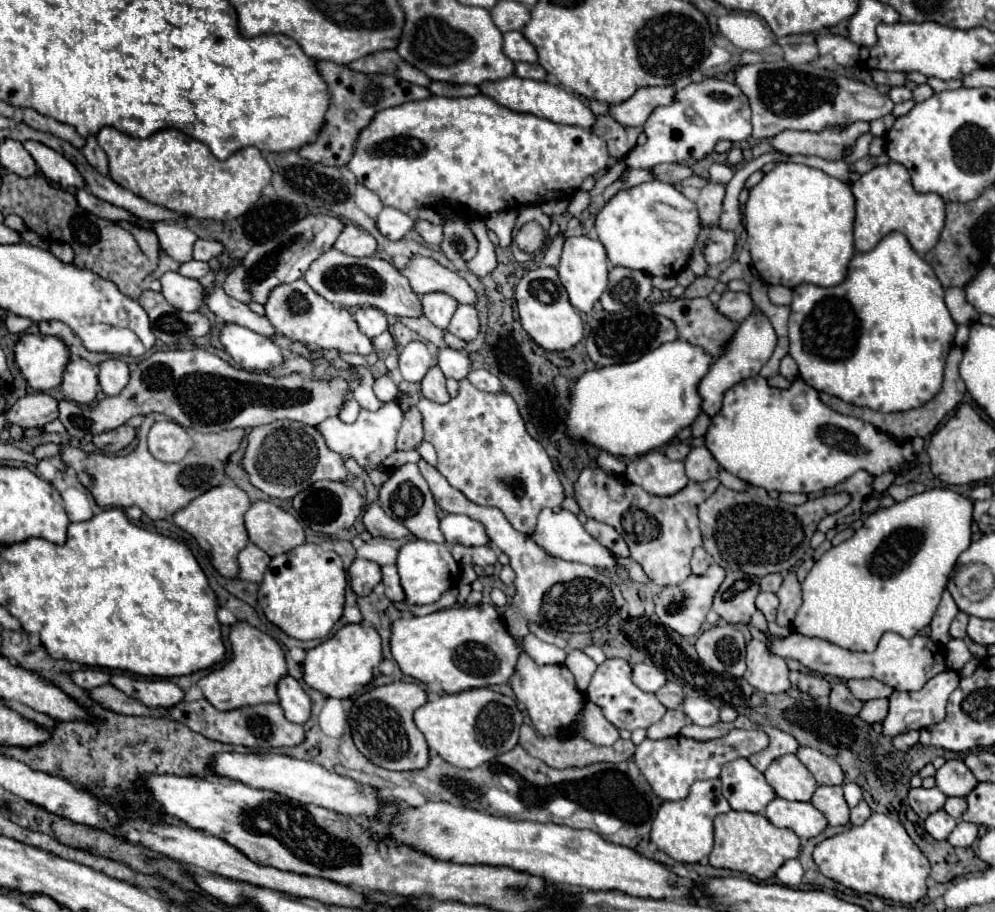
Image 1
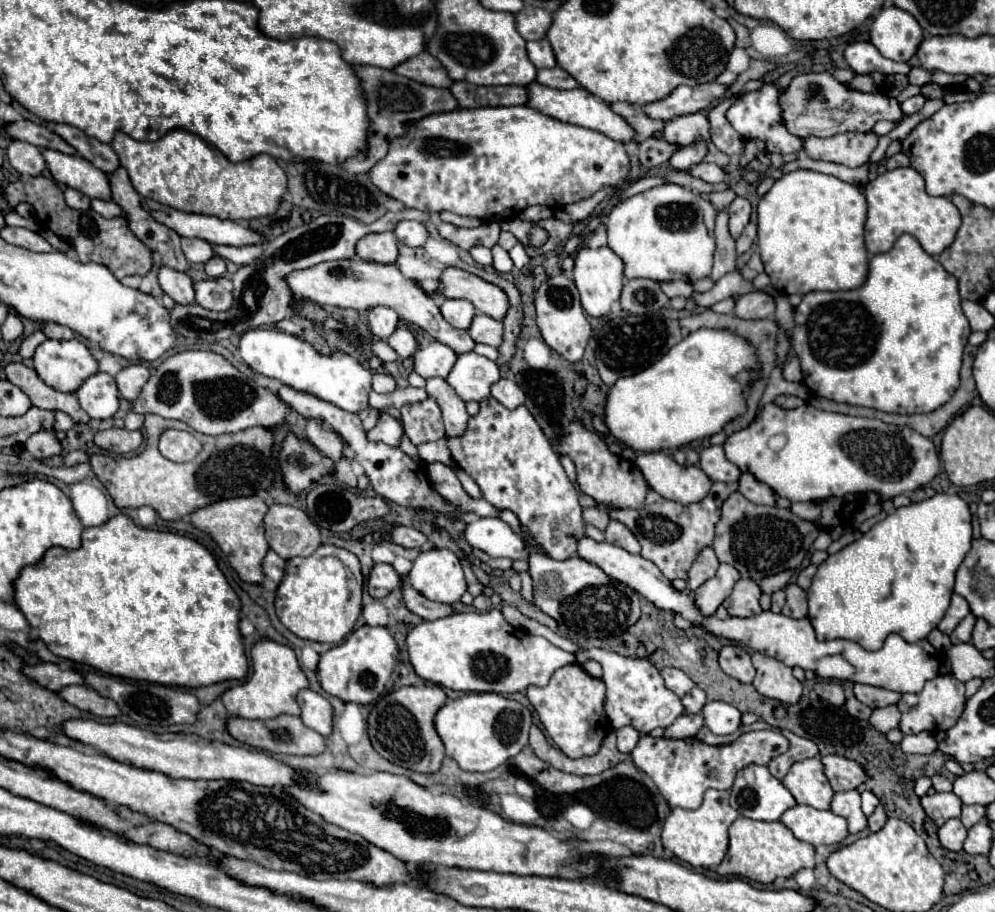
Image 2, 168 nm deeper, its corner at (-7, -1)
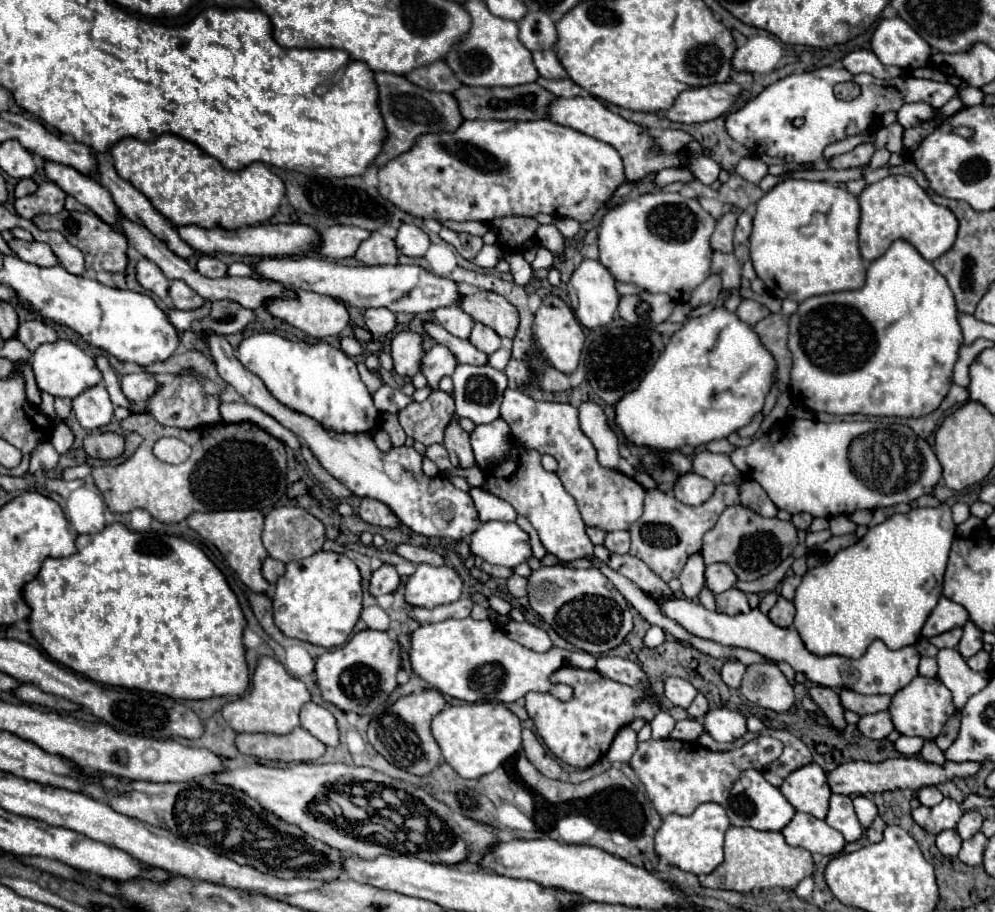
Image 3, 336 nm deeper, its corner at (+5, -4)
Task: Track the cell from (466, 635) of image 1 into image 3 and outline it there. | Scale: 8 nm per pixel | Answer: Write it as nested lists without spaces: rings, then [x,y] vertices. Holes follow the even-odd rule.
[[[443,620],[437,624],[423,624],[411,634],[409,662],[413,672],[431,684],[441,694],[449,694],[463,702],[515,702],[527,692],[549,692],[549,676],[563,666],[565,658],[571,658],[575,668],[593,670],[595,658],[591,654],[567,652],[551,648],[549,652],[533,652],[523,644],[507,638],[507,634],[485,620]]]

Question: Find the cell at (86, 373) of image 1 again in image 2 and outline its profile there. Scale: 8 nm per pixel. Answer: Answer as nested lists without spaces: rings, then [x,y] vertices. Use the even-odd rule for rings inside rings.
[[[107,373],[89,377],[77,389],[77,397],[91,419],[111,419],[119,409],[119,389],[115,379]]]

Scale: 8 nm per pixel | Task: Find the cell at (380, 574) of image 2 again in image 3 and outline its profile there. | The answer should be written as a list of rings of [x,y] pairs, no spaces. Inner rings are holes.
[[[383,564],[379,570],[371,574],[369,580],[369,592],[371,596],[381,596],[381,594],[391,594],[399,586],[399,574],[391,564]]]

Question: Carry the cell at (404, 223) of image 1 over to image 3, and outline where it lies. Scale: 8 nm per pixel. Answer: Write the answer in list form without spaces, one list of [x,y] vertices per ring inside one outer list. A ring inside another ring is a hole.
[[[403,224],[397,230],[395,244],[401,254],[405,256],[423,256],[429,248],[429,236],[415,224]]]

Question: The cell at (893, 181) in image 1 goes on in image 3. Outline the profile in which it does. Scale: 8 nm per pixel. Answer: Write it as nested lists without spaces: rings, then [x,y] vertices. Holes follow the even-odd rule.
[[[887,176],[879,182],[873,182],[863,188],[859,194],[861,222],[859,222],[859,250],[863,260],[871,262],[887,252],[893,240],[907,240],[913,244],[919,254],[933,262],[945,254],[957,238],[957,218],[955,214],[935,204],[927,192],[909,176]]]

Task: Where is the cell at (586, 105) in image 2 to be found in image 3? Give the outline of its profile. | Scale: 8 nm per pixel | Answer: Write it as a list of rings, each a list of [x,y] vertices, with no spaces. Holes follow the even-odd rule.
[[[577,96],[577,98],[555,98],[551,100],[551,108],[547,108],[549,120],[561,126],[569,126],[577,132],[583,132],[587,136],[593,136],[605,144],[611,144],[623,164],[625,164],[625,176],[629,182],[641,180],[645,174],[649,172],[657,172],[663,168],[677,168],[679,166],[679,158],[677,154],[657,154],[651,150],[653,138],[645,132],[645,128],[641,128],[639,124],[633,124],[625,118],[621,118],[619,114],[611,112],[607,106],[603,106],[597,98],[593,96]]]

